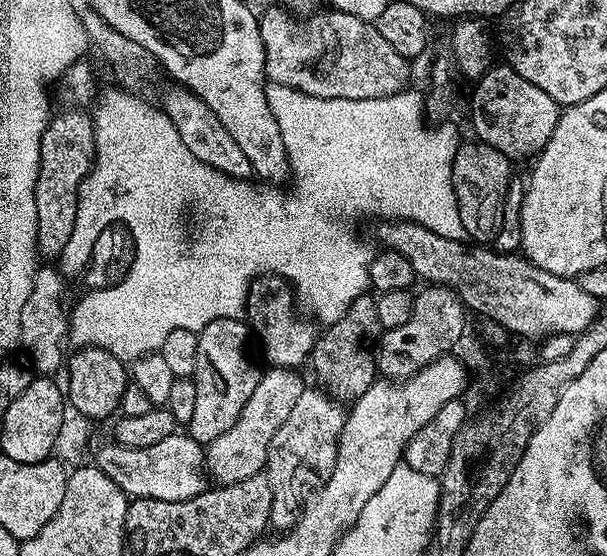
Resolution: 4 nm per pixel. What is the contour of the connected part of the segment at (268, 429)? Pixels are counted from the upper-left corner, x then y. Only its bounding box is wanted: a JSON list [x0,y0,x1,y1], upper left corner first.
[202,366,306,485]

